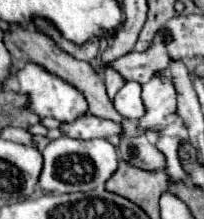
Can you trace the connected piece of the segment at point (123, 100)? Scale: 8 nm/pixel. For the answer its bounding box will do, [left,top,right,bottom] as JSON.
[113,82,145,120]

